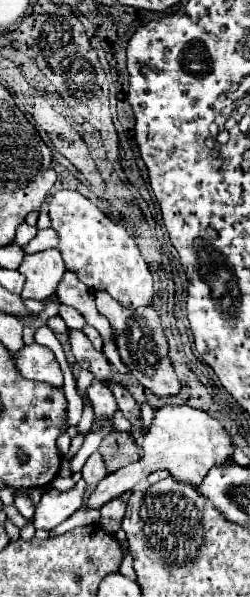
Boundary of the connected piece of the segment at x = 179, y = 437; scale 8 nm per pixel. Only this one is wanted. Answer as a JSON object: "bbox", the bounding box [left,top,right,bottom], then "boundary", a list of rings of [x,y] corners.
{"bbox":[83,406,233,510],"boundary":[[[163,406],[155,410],[155,418],[151,424],[151,432],[141,442],[141,460],[135,464],[127,464],[125,468],[115,470],[113,474],[105,476],[97,488],[91,492],[83,508],[99,510],[109,500],[119,498],[121,494],[133,490],[155,470],[167,470],[173,478],[181,482],[189,482],[199,486],[207,472],[213,466],[221,466],[233,460],[233,442],[219,420],[211,418],[207,412],[191,408],[191,406]]]}

